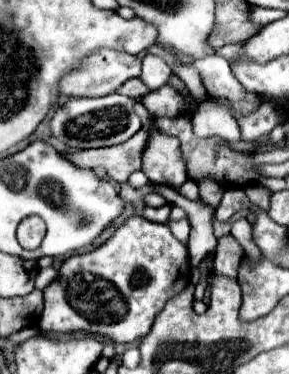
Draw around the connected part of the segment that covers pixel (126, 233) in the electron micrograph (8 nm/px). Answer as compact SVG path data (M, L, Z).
M127 217L123 225L115 227L113 235L93 251L77 253L65 259L59 267L57 279L43 289L43 313L39 319L39 329L43 333L91 333L99 335L111 343L133 343L143 339L155 317L161 313L165 303L179 295L189 285L191 265L187 245L179 241L165 223L153 223L143 217Z

